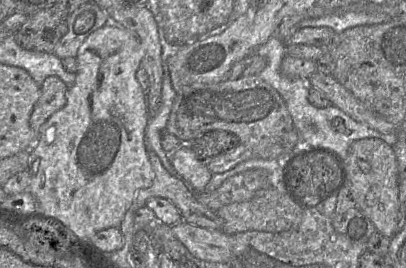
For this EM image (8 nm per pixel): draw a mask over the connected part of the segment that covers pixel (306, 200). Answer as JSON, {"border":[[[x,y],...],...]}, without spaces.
{"border":[[[312,152],[297,157],[288,173],[292,193],[303,203],[303,207],[316,207],[339,190],[340,167],[331,155]]]}

